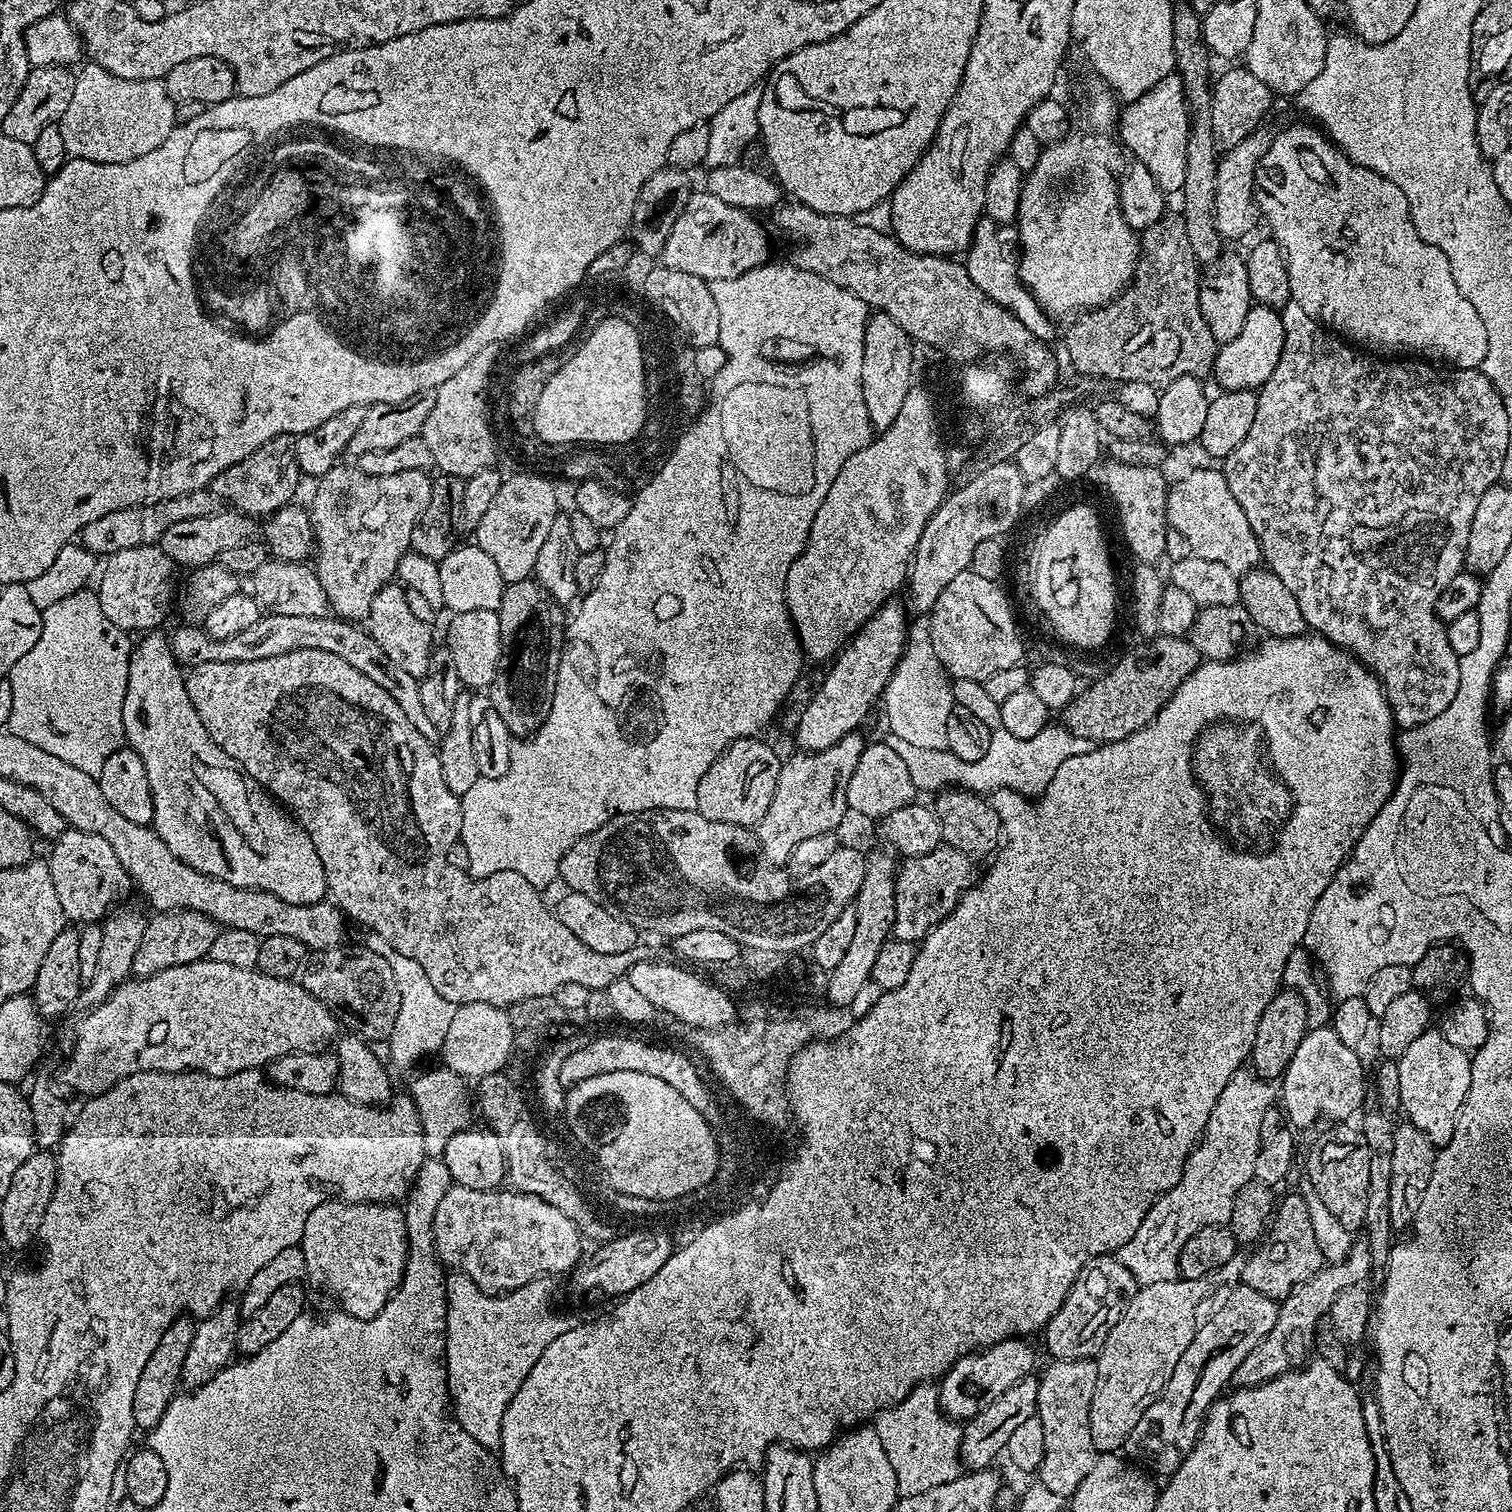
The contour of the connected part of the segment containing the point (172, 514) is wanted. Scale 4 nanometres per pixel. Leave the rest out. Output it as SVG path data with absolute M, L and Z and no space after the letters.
M199 488L190 494L178 494L178 498L166 498L153 504L135 504L122 510L114 510L110 514L102 514L102 518L90 522L80 531L79 543L88 552L98 558L107 558L116 551L127 550L130 547L156 544L177 522L186 522L186 518L206 518L217 511L218 501L208 488Z

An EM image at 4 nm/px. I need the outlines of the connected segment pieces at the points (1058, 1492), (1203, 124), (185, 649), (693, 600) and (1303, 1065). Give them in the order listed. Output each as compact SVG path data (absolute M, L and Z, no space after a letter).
M1052 1360L1044 1376L1039 1377L1036 1411L1042 1418L1046 1433L1046 1450L1038 1469L1045 1493L1057 1498L1071 1498L1090 1470L1098 1455L1090 1438L1090 1402L1098 1382L1098 1366L1091 1360Z
M1187 6L1177 7L1172 13L1172 54L1173 58L1176 59L1175 71L1180 77L1180 85L1184 88L1184 102L1190 113L1188 145L1186 146L1186 178L1184 179L1182 189L1182 197L1184 196L1184 213L1182 213L1182 219L1184 229L1186 230L1188 251L1191 259L1197 265L1200 263L1210 266L1215 263L1215 260L1222 251L1222 237L1216 230L1214 217L1218 149L1216 147L1216 139L1212 136L1212 84L1210 83L1210 76L1208 80L1208 60L1210 61L1210 53L1208 47L1202 43L1201 17Z
M268 612L258 618L258 622L250 622L246 630L239 634L230 634L230 638L212 639L203 627L195 624L184 624L176 633L171 633L172 653L174 658L182 666L201 664L202 662L254 662L258 658L274 658L278 654L288 654L290 650L327 650L330 654L338 654L354 670L362 670L370 682L378 682L398 707L404 711L406 718L414 722L414 730L426 738L426 742L439 745L442 735L430 722L426 709L422 706L422 692L420 681L414 674L402 670L394 658L389 658L382 646L374 642L374 638L368 633L367 627L351 620L343 619L335 614L327 616L307 616L306 614L274 614Z
M770 262L763 264L761 268L750 270L746 274L742 274L733 280L714 280L709 283L708 289L710 294L714 296L714 306L718 306L718 343L720 349L724 352L724 365L722 366L722 374L719 380L716 380L715 393L712 395L711 407L703 419L699 420L696 427L692 428L688 435L684 436L684 440L680 442L680 446L676 450L675 456L669 460L667 468L664 472L660 472L655 483L647 491L643 492L643 496L636 502L631 515L622 518L620 525L611 533L612 541L607 541L606 551L604 553L604 565L602 566L602 578L598 578L598 586L594 586L594 590L583 593L582 599L579 601L580 609L567 621L564 629L564 648L560 652L560 661L558 662L558 670L556 671L556 685L554 686L554 698L552 699L552 709L544 724L537 732L532 733L530 738L520 738L513 743L512 746L512 768L506 770L506 774L502 774L502 778L486 778L481 776L478 782L474 782L474 786L470 786L470 790L466 790L466 794L460 797L460 805L462 806L462 830L460 838L466 846L466 854L470 854L470 866L467 871L473 877L483 878L501 872L502 870L514 870L518 874L522 874L522 878L526 878L526 882L530 882L530 886L544 890L547 884L557 883L560 875L560 863L566 854L566 850L570 850L570 846L574 846L574 842L578 842L586 834L590 834L594 830L601 828L607 820L622 814L630 814L631 812L645 812L646 810L654 810L655 808L665 808L666 810L696 810L698 802L698 782L702 782L702 774L706 774L706 770L710 770L710 766L718 757L723 754L728 745L732 744L738 738L743 736L756 736L772 719L778 716L783 706L784 699L790 692L796 679L802 673L802 669L806 664L802 657L802 649L800 647L800 639L796 636L796 630L792 627L792 618L788 614L788 608L784 604L784 583L786 582L786 574L790 570L790 566L798 558L798 554L802 552L808 535L810 534L810 526L814 522L814 514L818 514L818 506L822 504L822 500L826 498L826 494L830 490L830 486L834 482L837 473L840 472L841 466L850 459L859 448L864 448L872 439L871 424L866 414L866 402L862 402L862 346L864 345L864 331L868 328L868 318L870 309L866 302L862 302L862 298L858 298L854 294L850 294L846 290L842 290L842 286L834 286L825 276L816 276L812 272L807 272L796 267L795 263L775 264Z
M1331 1026L1309 1027L1302 1042L1298 1042L1298 1050L1294 1050L1294 1058L1290 1058L1278 1084L1278 1100L1281 1105L1284 1103L1284 1112L1289 1120L1287 1123L1293 1129L1308 1128L1311 1124L1324 1119L1332 1120L1328 1122L1348 1122L1351 1121L1348 1119L1352 1115L1355 1117L1363 1109L1366 1093L1364 1093L1364 1064L1360 1061L1360 1054L1357 1049L1346 1046L1346 1042L1342 1042L1338 1034L1334 1034Z

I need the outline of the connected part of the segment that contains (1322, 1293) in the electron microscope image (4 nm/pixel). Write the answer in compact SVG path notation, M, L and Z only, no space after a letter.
M1360 1238L1353 1243L1352 1249L1341 1264L1329 1263L1327 1266L1318 1269L1304 1284L1290 1290L1290 1294L1279 1301L1278 1318L1274 1318L1274 1326L1270 1329L1270 1334L1266 1334L1264 1341L1258 1346L1254 1346L1254 1350L1250 1350L1250 1354L1246 1354L1242 1366L1238 1366L1238 1370L1234 1370L1232 1384L1236 1388L1254 1388L1257 1384L1265 1384L1267 1380L1281 1376L1283 1372L1299 1369L1309 1359L1310 1353L1313 1351L1316 1327L1320 1320L1327 1317L1330 1306L1334 1306L1334 1298L1338 1298L1338 1294L1342 1294L1342 1290L1346 1290L1346 1286L1367 1281L1366 1278L1372 1271L1374 1271L1374 1265L1368 1253L1368 1241Z

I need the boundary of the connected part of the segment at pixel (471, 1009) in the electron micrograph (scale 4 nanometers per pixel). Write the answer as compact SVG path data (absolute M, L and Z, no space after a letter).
M470 1002L456 1008L454 1022L450 1022L450 1030L444 1039L442 1049L443 1067L449 1072L457 1072L462 1078L481 1078L495 1076L498 1073L504 1055L514 1050L512 1044L518 1036L517 1029L512 1026L512 1019L508 1017L504 1008L499 1008L486 1002Z

